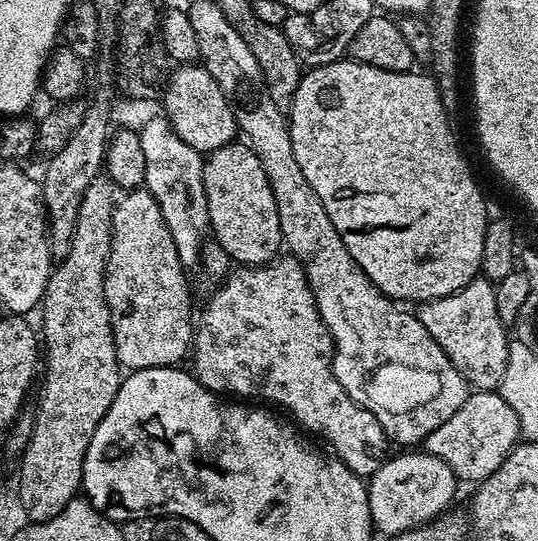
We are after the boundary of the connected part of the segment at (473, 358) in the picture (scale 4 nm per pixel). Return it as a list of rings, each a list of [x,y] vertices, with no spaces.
[[[478,276],[474,280],[470,280],[470,284],[466,284],[458,292],[436,298],[433,302],[425,302],[418,310],[419,320],[426,328],[426,332],[430,332],[430,336],[434,336],[434,340],[438,340],[442,352],[446,352],[446,356],[454,364],[454,368],[458,368],[458,372],[464,377],[469,387],[475,388],[477,391],[495,391],[502,384],[502,376],[506,373],[506,356],[508,355],[510,335],[504,331],[507,330],[505,322],[498,320],[498,304],[494,304],[495,295],[494,283],[488,278]]]

